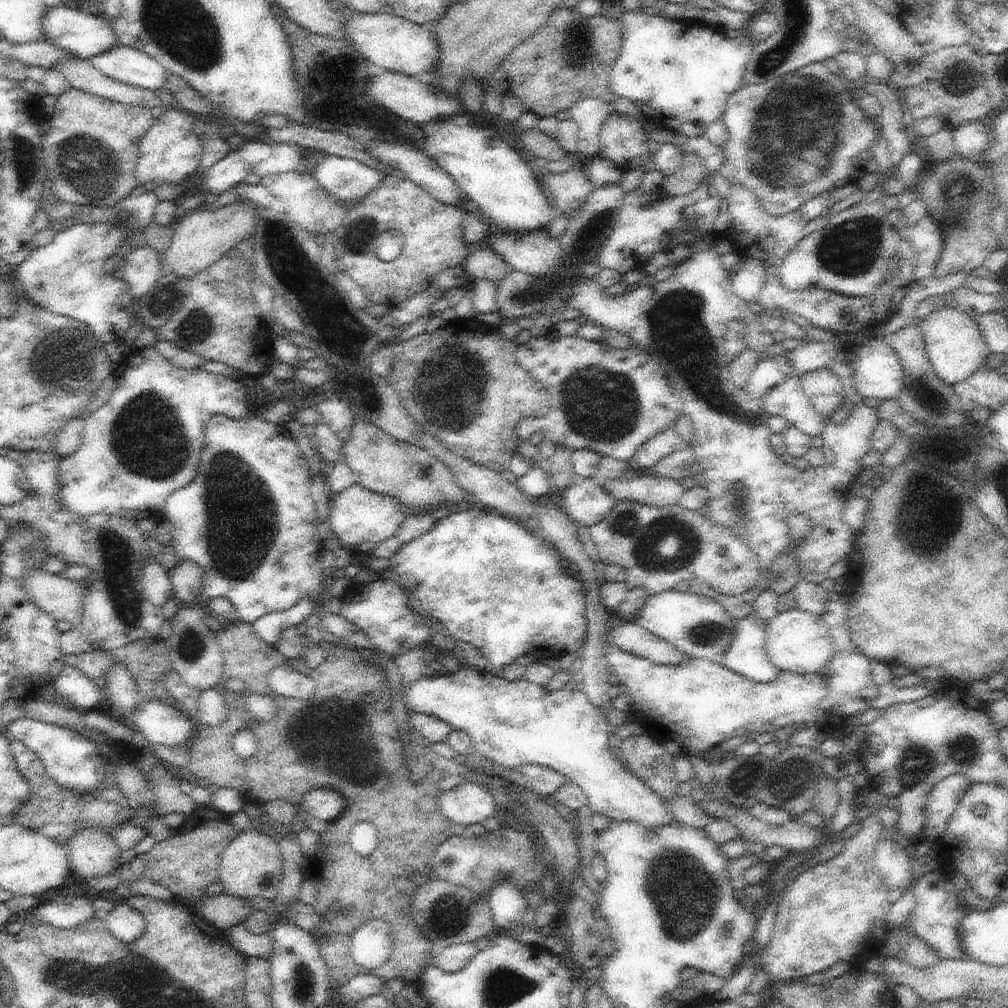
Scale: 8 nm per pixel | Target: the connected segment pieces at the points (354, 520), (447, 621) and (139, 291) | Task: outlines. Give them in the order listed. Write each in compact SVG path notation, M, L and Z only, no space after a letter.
M355 482L353 486L345 488L341 494L337 494L331 500L329 524L331 524L333 536L339 540L341 548L345 548L345 546L359 548L363 544L379 546L383 540L397 536L407 514L409 514L409 510L395 498L391 498L387 494L377 494L377 492L365 490Z
M473 504L473 506L463 506L463 508L457 508L453 510L453 514L449 514L447 518L435 522L435 526L423 534L421 538L417 540L411 540L411 542L405 542L399 546L399 550L389 558L389 568L401 578L401 584L403 588L407 588L407 592L411 592L421 608L429 614L429 618L437 618L439 624L443 624L443 628L449 632L449 636L453 636L457 642L463 640L463 642L469 642L473 644L489 662L489 670L493 676L495 672L499 672L503 666L509 666L513 664L515 658L527 654L531 648L547 648L547 652L551 652L551 658L559 658L559 656L565 656L565 654L575 654L579 652L583 646L585 646L585 638L587 638L587 616L585 616L585 590L583 590L583 582L567 576L561 568L561 554L541 536L541 534L533 534L529 532L529 528L525 526L525 522L515 522L515 520L509 520L501 514L487 514L485 508L481 508L479 504Z
M147 244L133 248L123 256L123 282L131 290L131 298L139 300L145 296L155 282L165 274L163 266L159 264L159 256Z

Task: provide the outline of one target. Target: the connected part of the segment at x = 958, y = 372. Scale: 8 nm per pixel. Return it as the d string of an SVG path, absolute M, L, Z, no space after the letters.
M945 306L935 312L933 310L923 312L919 328L923 332L923 342L925 342L929 362L933 366L935 374L947 386L955 388L961 382L965 382L967 378L971 378L977 372L977 368L981 368L985 364L985 358L989 356L985 338L981 336L977 322L971 316L967 316L965 312L957 310L955 306Z

